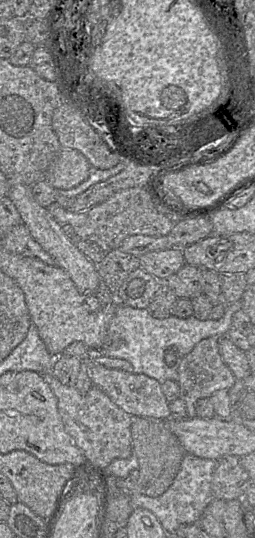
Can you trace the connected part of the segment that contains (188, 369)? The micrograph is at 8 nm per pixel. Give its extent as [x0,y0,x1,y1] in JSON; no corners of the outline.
[178,337,236,418]

